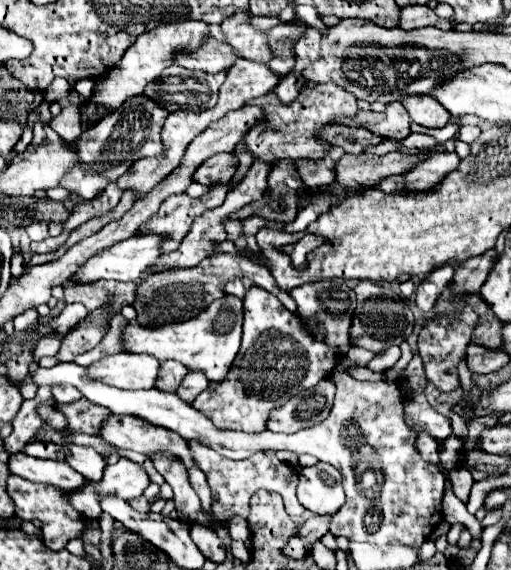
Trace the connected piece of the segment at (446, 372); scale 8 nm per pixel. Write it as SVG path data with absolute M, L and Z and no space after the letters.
M463 304L463 310L457 318L431 320L419 332L419 354L423 358L425 374L441 392L451 392L461 386L455 366L459 360L465 358L465 350L471 344L471 328L473 326L475 326L475 312L469 304Z

